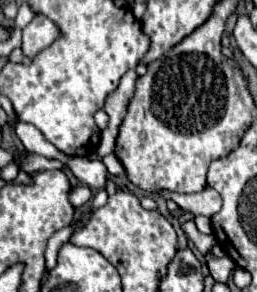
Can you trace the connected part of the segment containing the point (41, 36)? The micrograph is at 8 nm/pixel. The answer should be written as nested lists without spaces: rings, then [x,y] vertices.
[[[35,16],[25,28],[23,28],[23,38],[21,38],[21,52],[23,56],[33,58],[39,50],[47,48],[53,44],[53,40],[59,36],[57,26],[45,18],[45,16]]]

